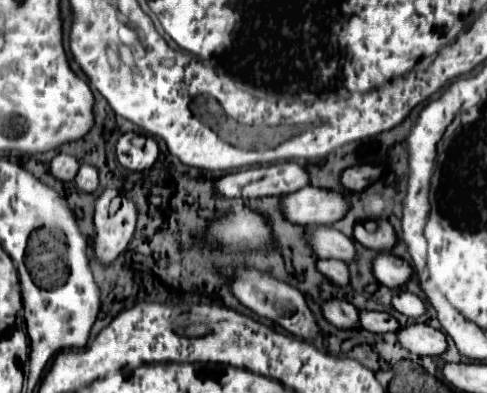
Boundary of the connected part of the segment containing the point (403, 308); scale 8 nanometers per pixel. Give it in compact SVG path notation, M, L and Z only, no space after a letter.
M402 290L394 296L392 306L394 306L400 314L404 314L404 316L408 316L408 318L420 318L420 316L426 312L424 302L422 302L416 294L402 292Z

